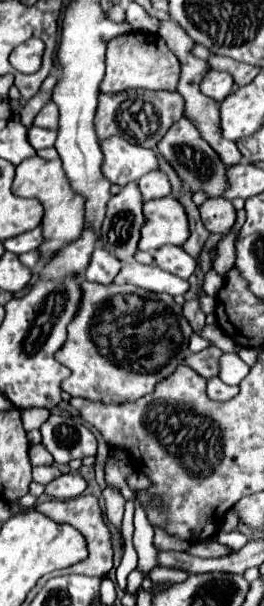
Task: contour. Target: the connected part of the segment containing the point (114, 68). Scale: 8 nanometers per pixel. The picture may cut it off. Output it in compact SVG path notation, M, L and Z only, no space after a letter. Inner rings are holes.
M129 32L117 36L115 40L107 42L107 56L105 56L105 78L99 84L99 92L115 94L129 88L135 90L177 90L181 64L177 56L167 48L165 40L159 34L149 32Z

